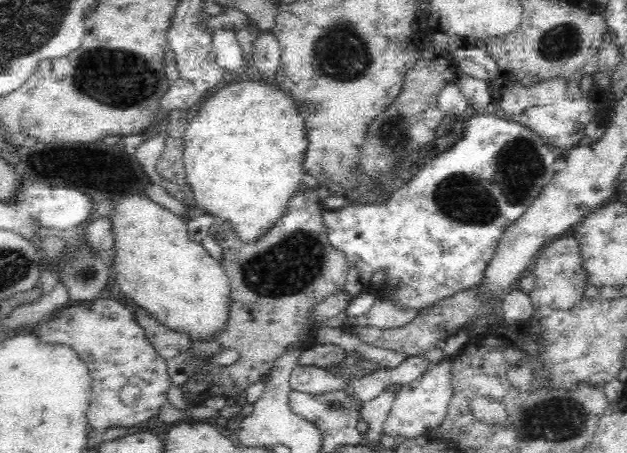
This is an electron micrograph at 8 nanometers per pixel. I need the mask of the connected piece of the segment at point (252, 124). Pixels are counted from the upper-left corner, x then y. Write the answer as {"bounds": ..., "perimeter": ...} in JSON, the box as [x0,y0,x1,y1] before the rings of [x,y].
{"bounds":[183,80,308,243],"perimeter":[[[257,80],[233,82],[229,85],[222,84],[217,93],[202,103],[199,114],[195,115],[190,121],[184,134],[183,158],[186,172],[185,183],[189,184],[191,191],[193,191],[193,203],[199,207],[198,211],[212,215],[214,219],[218,219],[221,222],[229,223],[229,226],[233,228],[234,235],[237,236],[237,240],[241,243],[255,243],[257,239],[266,235],[275,226],[275,222],[285,213],[289,199],[304,188],[302,167],[308,143],[307,138],[305,138],[305,126],[303,126],[303,123],[301,115],[297,114],[295,104],[274,83],[265,84],[261,80]]]}

